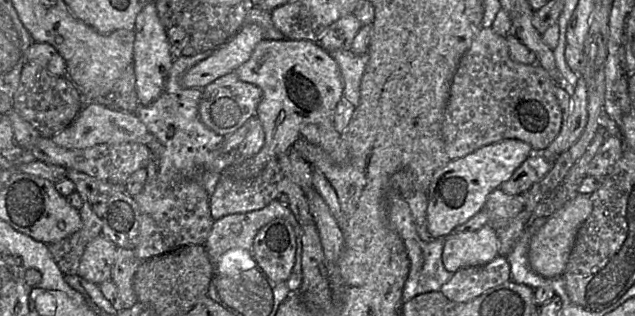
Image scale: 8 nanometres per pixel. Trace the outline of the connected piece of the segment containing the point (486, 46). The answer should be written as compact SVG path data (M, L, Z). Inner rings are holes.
M491 27L481 28L481 30L474 37L468 50L460 59L457 70L453 76L450 96L445 109L442 134L445 142L445 148L450 159L453 160L464 157L483 146L502 141L504 139L519 139L529 143L534 150L545 150L557 137L562 126L563 113L555 93L555 85L556 83L559 83L558 81L560 81L559 75L558 78L553 78L550 73L538 63L527 65L513 61L509 56L506 36L497 35L492 31Z

